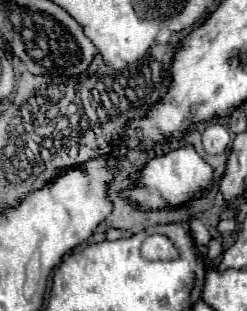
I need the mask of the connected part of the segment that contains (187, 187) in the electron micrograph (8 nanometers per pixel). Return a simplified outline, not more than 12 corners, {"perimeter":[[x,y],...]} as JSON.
{"perimeter":[[183,146],[149,160],[123,196],[175,208],[211,188],[213,168]]}

